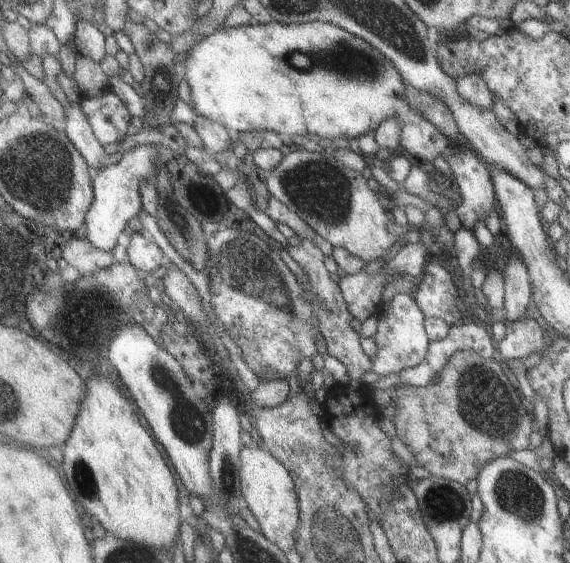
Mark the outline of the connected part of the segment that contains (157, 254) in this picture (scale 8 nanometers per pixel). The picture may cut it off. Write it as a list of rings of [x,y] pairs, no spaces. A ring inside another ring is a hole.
[[[140,233],[131,235],[127,263],[140,274],[151,273],[163,263],[164,257],[159,247],[152,241],[147,241]]]

